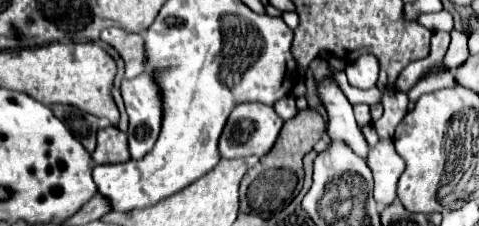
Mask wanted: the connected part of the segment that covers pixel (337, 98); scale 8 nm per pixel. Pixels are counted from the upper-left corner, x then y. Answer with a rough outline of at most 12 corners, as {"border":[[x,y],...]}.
{"border":[[333,79],[319,81],[327,135],[359,157],[369,145],[353,107]]}

